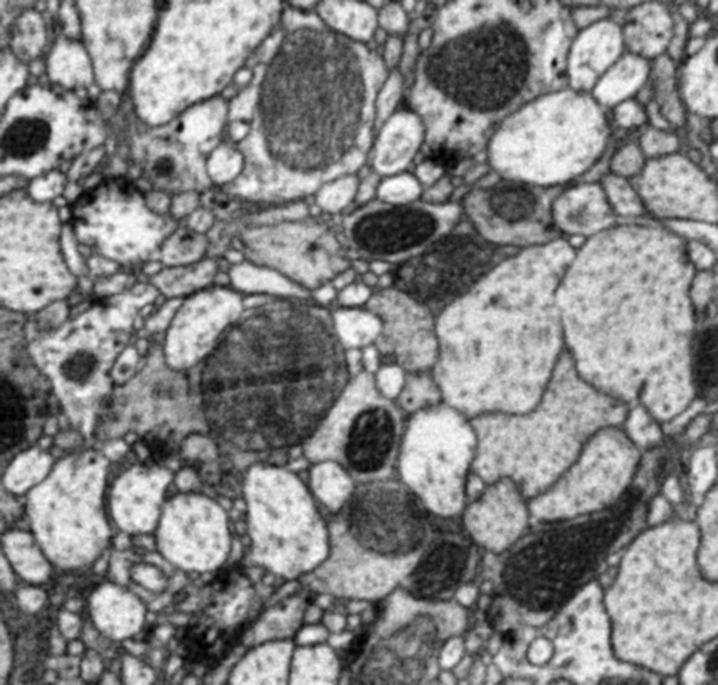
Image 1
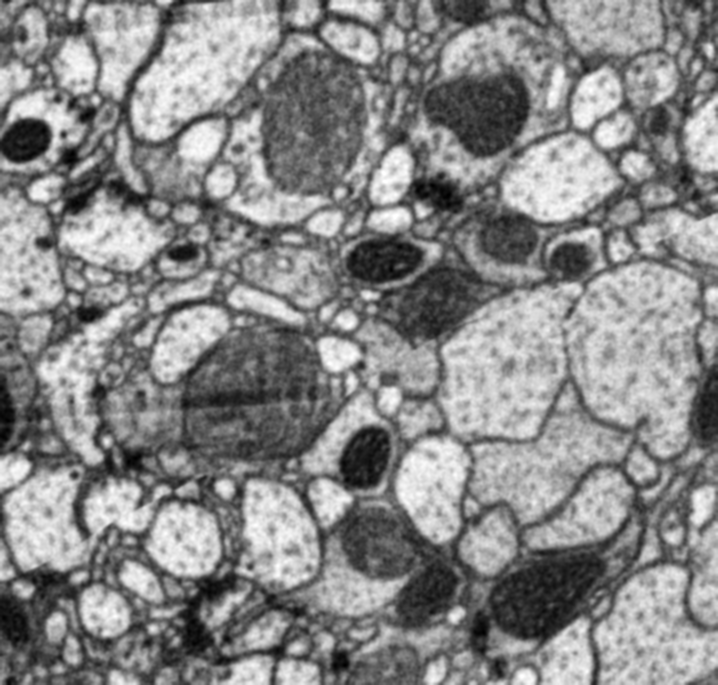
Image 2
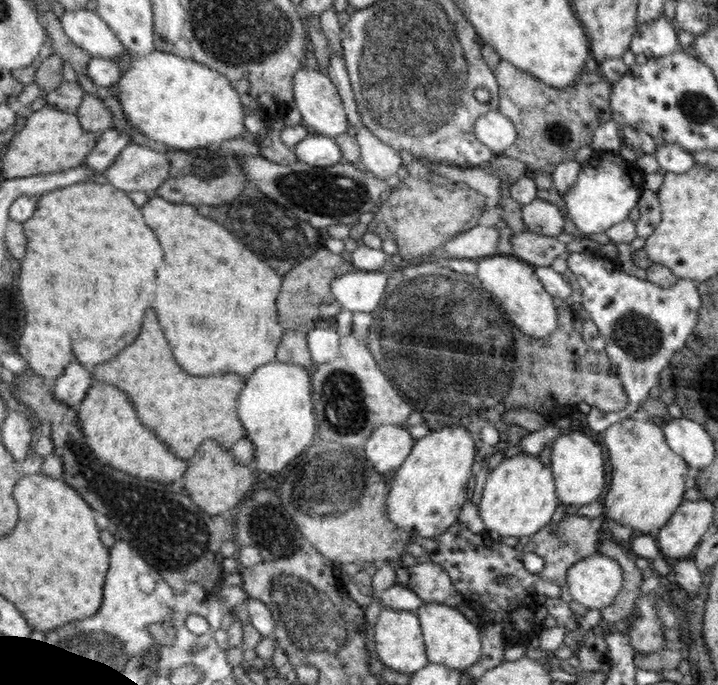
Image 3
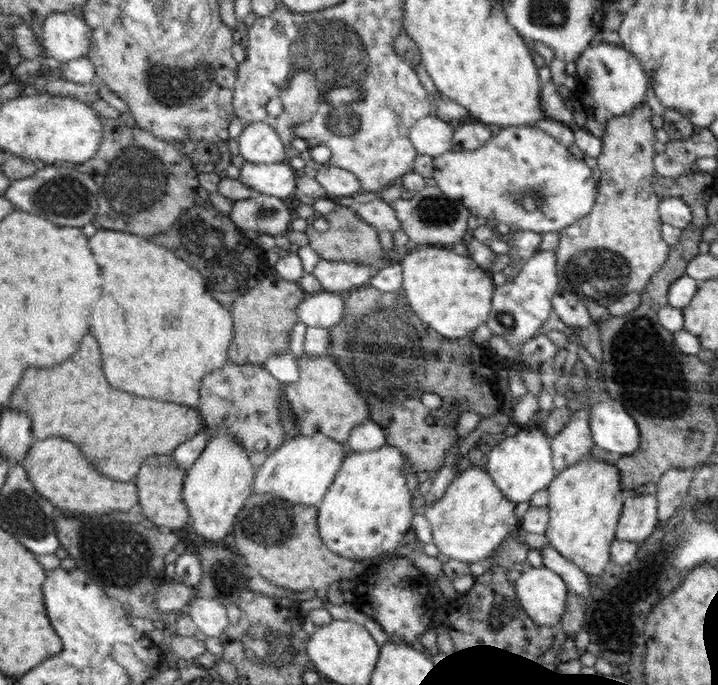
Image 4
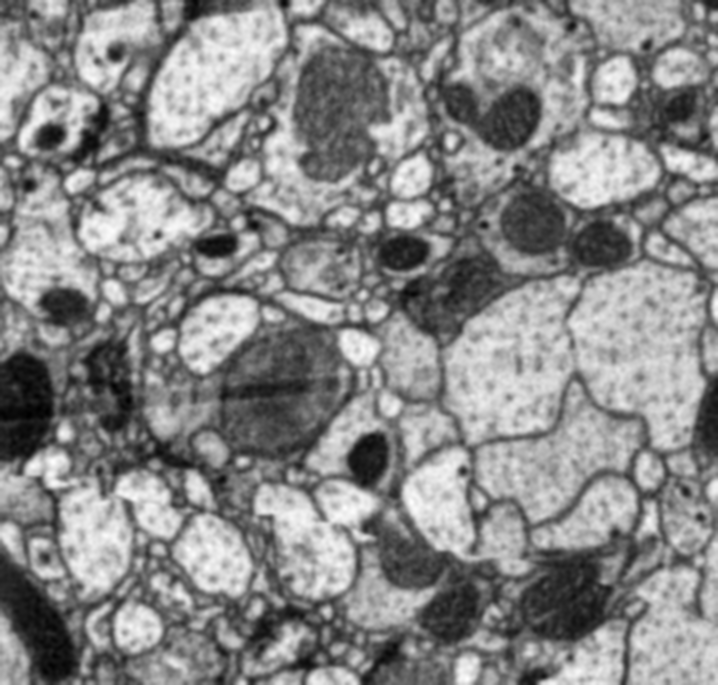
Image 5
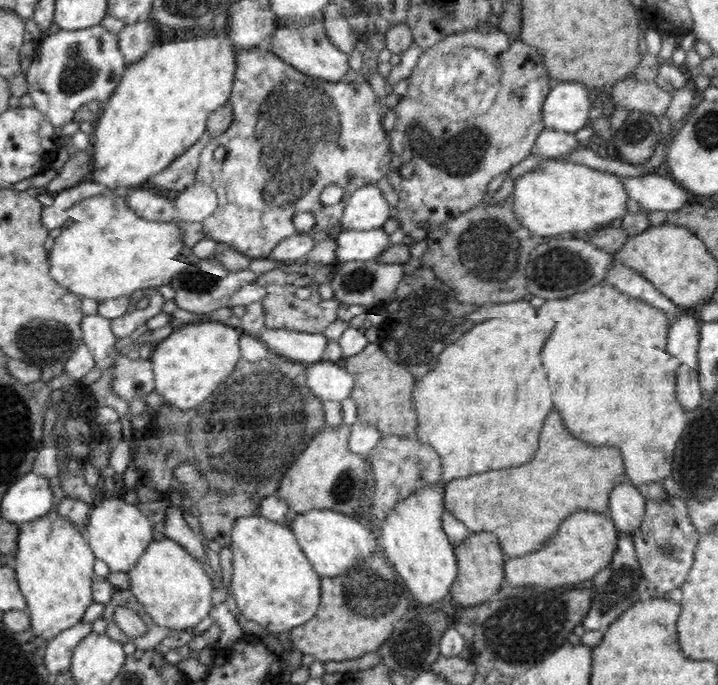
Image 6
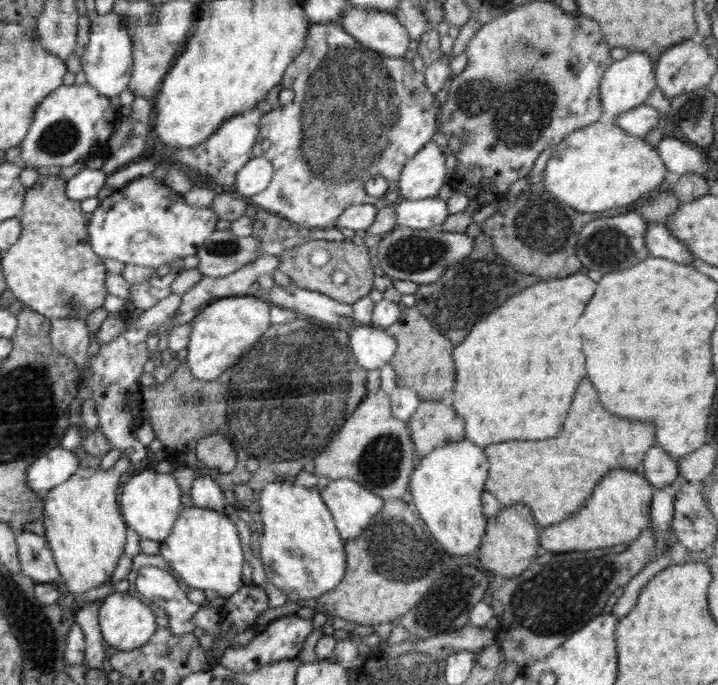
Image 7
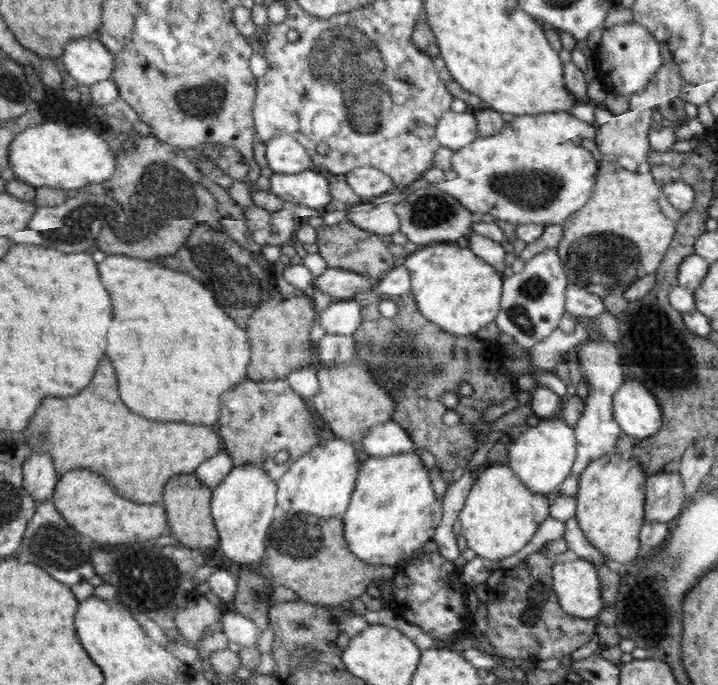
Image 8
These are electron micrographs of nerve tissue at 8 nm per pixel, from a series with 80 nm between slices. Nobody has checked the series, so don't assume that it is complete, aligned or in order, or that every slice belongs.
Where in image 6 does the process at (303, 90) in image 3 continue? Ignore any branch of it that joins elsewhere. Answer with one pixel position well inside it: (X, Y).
(366, 210)

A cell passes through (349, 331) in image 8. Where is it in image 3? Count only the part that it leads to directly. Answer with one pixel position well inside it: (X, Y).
(360, 291)

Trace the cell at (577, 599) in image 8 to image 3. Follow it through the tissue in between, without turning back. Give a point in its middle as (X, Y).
(595, 581)

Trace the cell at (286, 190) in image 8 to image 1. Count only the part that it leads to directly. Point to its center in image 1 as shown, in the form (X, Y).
(400, 189)

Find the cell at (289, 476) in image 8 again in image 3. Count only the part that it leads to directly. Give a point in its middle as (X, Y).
(388, 446)

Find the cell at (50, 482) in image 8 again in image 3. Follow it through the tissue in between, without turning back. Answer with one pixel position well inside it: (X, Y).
(68, 389)

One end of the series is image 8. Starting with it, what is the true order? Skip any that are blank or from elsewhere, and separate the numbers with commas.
8, 4, 6, 5, 7, 2, 1, 3

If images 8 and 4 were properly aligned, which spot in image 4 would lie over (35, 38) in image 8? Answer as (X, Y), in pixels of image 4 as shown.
(21, 11)

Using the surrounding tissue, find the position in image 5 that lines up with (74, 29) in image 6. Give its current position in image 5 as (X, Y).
(119, 0)

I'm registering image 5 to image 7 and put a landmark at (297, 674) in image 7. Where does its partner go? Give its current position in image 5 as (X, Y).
(307, 676)

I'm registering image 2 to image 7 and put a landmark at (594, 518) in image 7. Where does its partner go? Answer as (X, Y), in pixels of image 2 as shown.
(574, 520)

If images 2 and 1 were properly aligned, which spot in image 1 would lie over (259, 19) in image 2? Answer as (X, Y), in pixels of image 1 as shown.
(250, 0)

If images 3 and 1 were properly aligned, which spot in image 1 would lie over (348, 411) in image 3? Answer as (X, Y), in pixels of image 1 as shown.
(367, 446)

